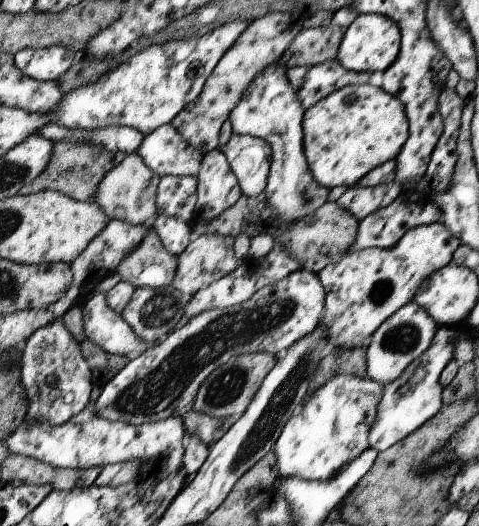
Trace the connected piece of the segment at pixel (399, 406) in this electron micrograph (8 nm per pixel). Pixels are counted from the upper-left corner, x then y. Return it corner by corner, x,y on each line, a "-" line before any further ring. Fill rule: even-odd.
439,326
436,335
432,340
432,345
415,359
406,371
392,383
384,385
384,393
378,405
378,413
376,419
370,427
368,433
368,443
370,448
376,449
378,452
390,449
392,445
402,441
416,429
422,427
428,419
432,419
434,415
440,411
442,407
442,390
440,383
440,375
448,363
454,358
454,345
456,345
456,337
462,338
462,327

